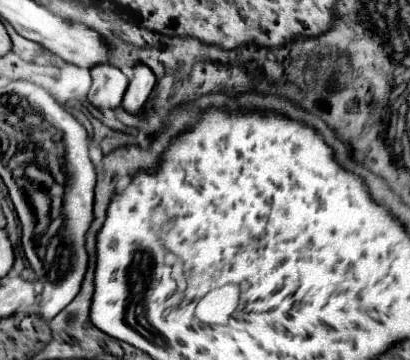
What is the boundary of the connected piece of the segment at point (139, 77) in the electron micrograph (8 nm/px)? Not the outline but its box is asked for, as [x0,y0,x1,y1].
[123,62,155,114]

